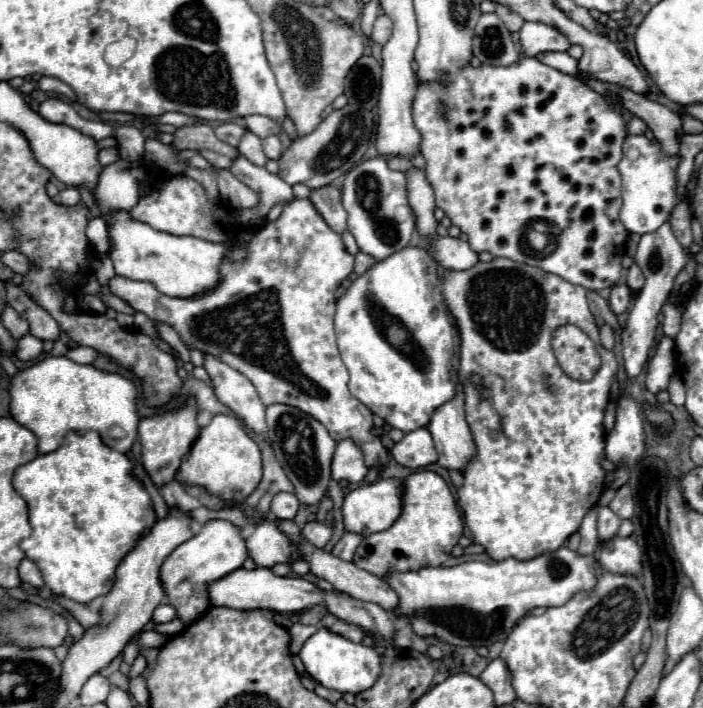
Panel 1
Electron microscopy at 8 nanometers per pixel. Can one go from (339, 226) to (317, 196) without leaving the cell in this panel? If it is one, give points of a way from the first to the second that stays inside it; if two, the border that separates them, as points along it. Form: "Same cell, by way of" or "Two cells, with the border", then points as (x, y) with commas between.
Same cell, by way of (327, 213)

